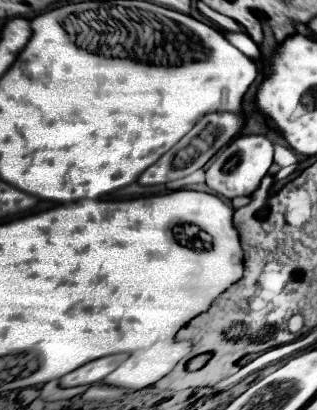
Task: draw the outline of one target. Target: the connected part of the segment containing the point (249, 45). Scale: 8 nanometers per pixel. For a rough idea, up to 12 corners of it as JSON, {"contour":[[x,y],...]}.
{"contour":[[223,32],[245,56],[261,56],[245,32]]}

